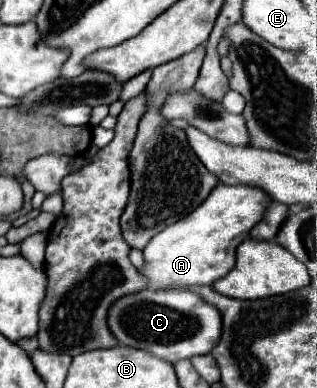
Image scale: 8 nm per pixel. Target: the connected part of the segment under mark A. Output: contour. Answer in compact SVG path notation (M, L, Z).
M218 184L198 210L192 210L186 218L166 226L144 248L146 266L142 274L150 280L150 288L210 286L214 280L224 278L234 268L238 244L248 238L250 230L258 224L258 218L262 218L266 202L272 200L266 198L262 190L254 190L254 186Z

